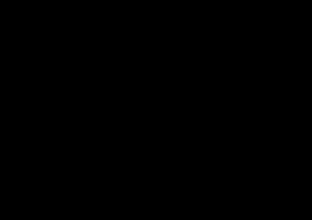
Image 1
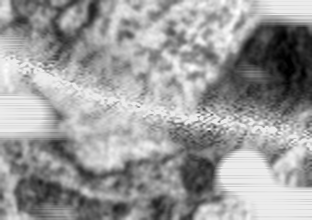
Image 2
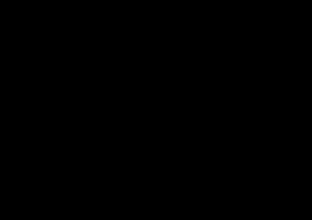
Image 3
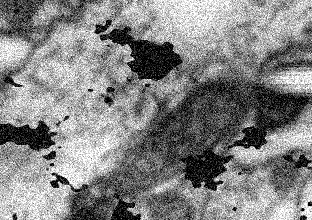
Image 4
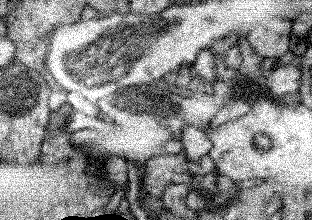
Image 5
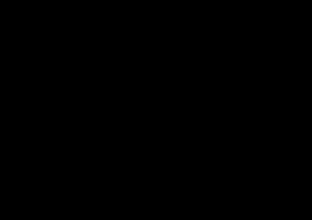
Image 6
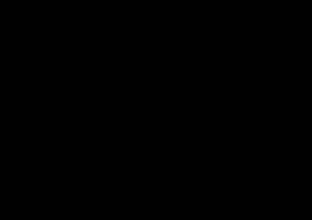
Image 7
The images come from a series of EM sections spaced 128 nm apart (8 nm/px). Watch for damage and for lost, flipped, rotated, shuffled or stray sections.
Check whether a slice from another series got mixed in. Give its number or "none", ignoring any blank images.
5

